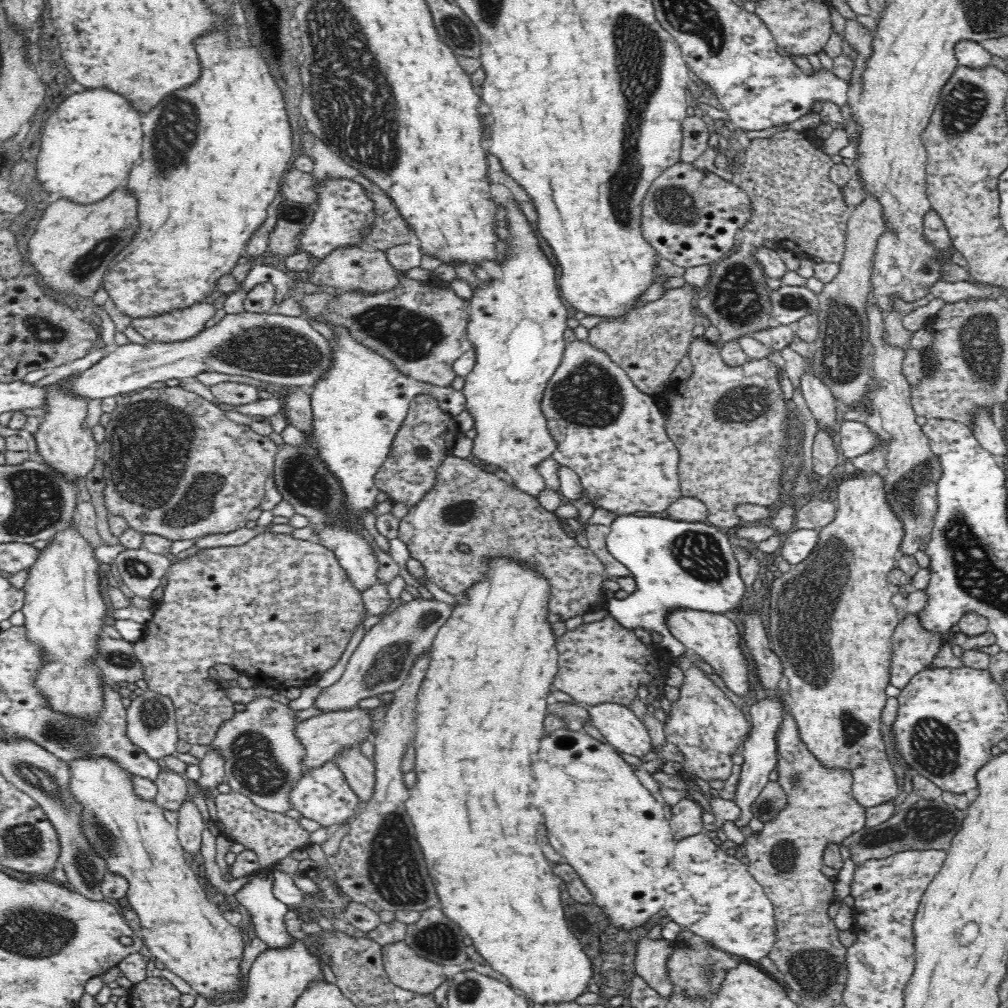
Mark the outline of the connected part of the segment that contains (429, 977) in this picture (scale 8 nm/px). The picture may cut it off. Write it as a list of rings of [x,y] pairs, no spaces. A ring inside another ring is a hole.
[[[404,941],[383,946],[381,949],[383,965],[390,982],[401,989],[418,995],[432,995],[438,986],[446,981],[449,982],[449,978],[444,975],[443,965],[416,955]]]

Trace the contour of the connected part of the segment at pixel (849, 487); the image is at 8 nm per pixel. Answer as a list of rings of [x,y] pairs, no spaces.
[[[858,472],[849,474],[837,485],[837,491],[833,496],[838,498],[836,512],[826,524],[818,530],[818,542],[810,555],[799,564],[792,565],[785,574],[776,573],[776,578],[770,588],[769,615],[767,634],[772,650],[780,657],[783,666],[783,676],[788,694],[789,712],[799,728],[800,738],[808,750],[825,766],[830,768],[847,768],[853,776],[852,794],[853,797],[864,807],[870,808],[892,801],[898,796],[898,786],[896,785],[896,775],[893,771],[893,764],[888,760],[886,744],[882,739],[880,728],[883,726],[881,721],[882,708],[887,704],[885,688],[890,684],[890,667],[892,658],[892,641],[896,626],[900,624],[898,620],[898,610],[892,603],[892,598],[896,589],[888,582],[888,573],[895,568],[896,552],[900,548],[904,538],[904,525],[898,515],[892,510],[887,501],[885,491],[885,480],[883,472]]]

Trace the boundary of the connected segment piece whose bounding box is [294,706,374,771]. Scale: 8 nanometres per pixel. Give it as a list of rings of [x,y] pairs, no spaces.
[[[359,706],[347,711],[328,711],[298,723],[294,728],[294,735],[300,741],[300,745],[304,747],[304,756],[300,760],[300,766],[308,771],[332,761],[332,758],[336,757],[336,752],[344,750],[346,746],[360,745],[366,736],[369,736],[372,726],[374,724],[370,720],[370,712]]]

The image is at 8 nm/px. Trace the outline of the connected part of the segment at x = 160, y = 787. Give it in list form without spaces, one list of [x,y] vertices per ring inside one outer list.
[[[162,771],[154,783],[157,788],[154,801],[162,810],[177,812],[188,798],[186,778],[180,773]]]

